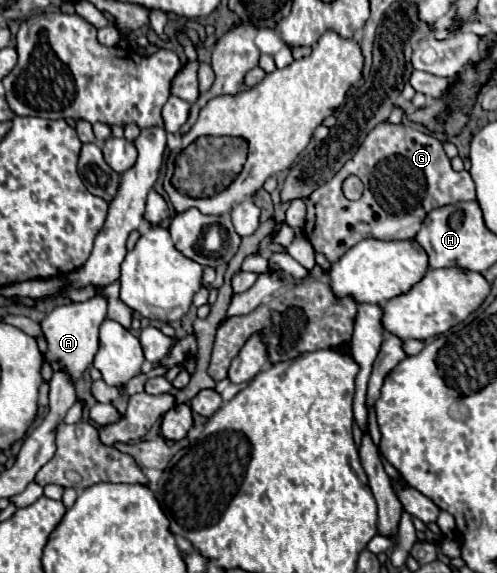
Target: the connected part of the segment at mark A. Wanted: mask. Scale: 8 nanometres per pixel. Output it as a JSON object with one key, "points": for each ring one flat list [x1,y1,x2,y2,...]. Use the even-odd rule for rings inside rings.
{"points":[[94,294,86,302,70,302,56,306,44,320,42,320,42,332,48,342,46,358,52,362,54,370,66,370,72,380,80,378,82,372,92,364,94,354,98,352,98,328,102,320,106,320,106,308,108,302,102,294]]}

